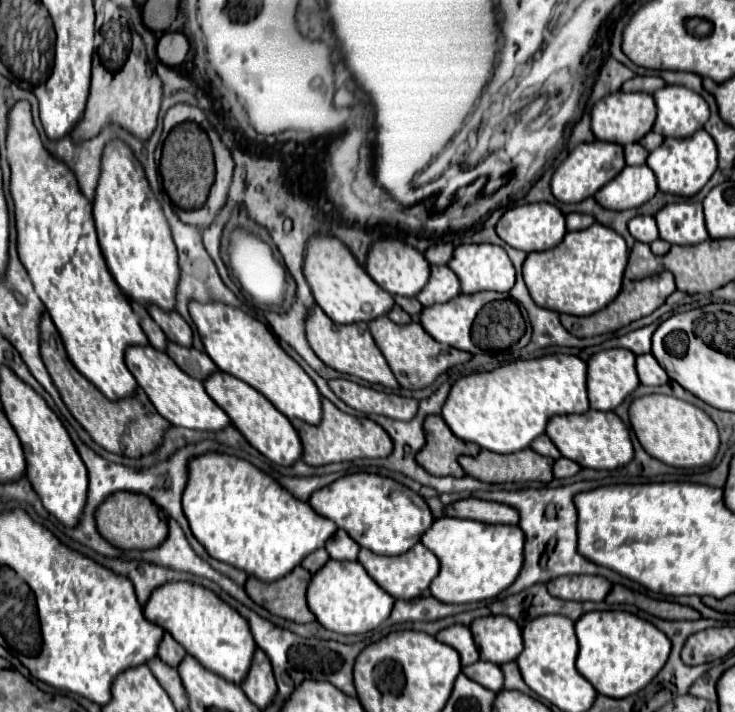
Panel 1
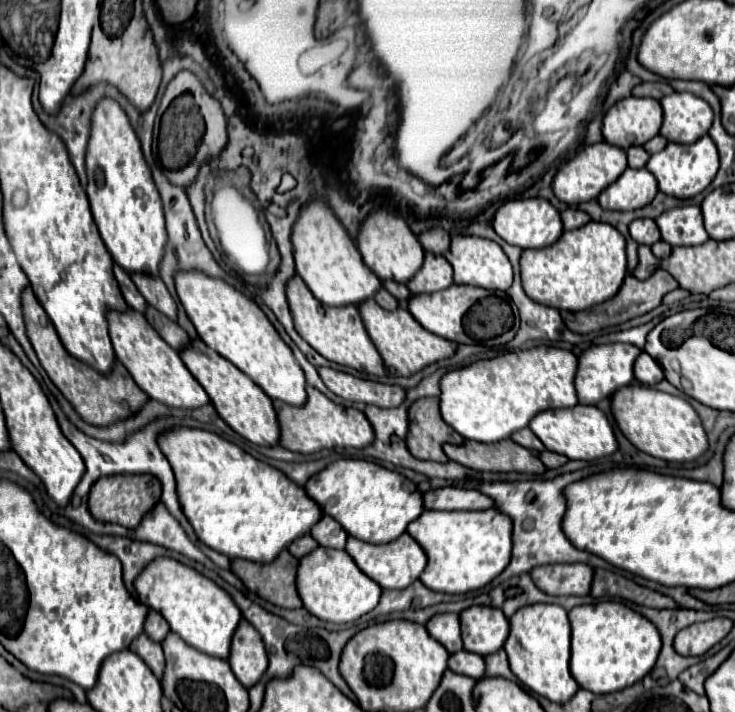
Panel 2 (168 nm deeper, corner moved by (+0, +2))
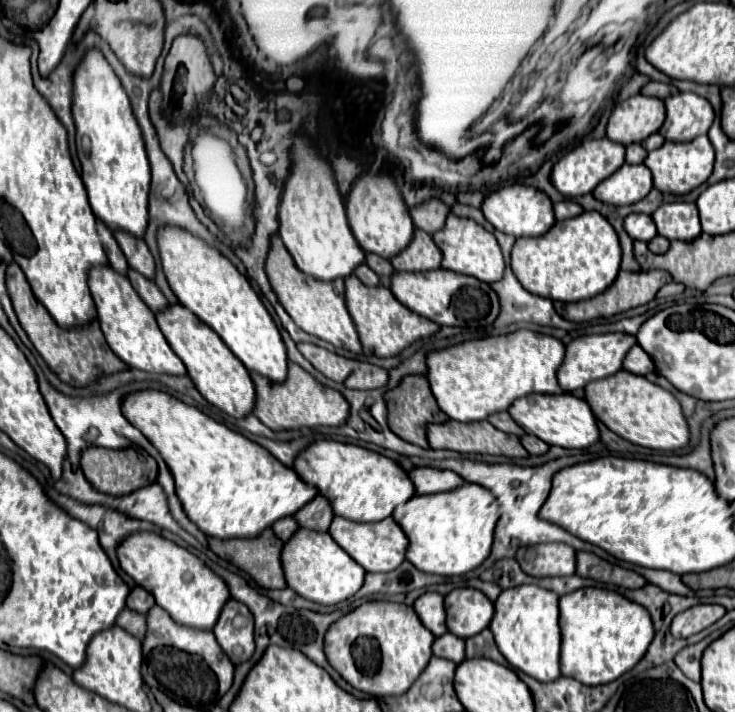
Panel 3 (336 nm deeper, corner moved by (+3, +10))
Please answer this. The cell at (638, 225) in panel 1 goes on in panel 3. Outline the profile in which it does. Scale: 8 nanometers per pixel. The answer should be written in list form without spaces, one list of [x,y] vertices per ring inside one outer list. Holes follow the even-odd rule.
[[[629,214],[625,218],[625,230],[633,240],[643,240],[643,242],[649,242],[651,238],[657,236],[655,222],[649,214]]]

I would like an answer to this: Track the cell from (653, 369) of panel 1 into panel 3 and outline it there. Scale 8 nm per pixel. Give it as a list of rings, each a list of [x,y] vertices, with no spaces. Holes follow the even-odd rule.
[[[633,346],[629,350],[629,354],[625,356],[625,360],[623,360],[623,370],[645,376],[645,374],[655,370],[655,364],[653,364],[651,356],[641,346]]]

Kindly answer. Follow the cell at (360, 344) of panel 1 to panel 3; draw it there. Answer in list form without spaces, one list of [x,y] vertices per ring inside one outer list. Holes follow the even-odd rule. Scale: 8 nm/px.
[[[277,234],[271,242],[271,250],[269,250],[269,258],[267,258],[267,276],[271,278],[271,286],[281,302],[281,306],[287,310],[287,314],[293,318],[293,322],[301,330],[333,344],[335,348],[345,348],[353,354],[363,354],[357,328],[355,328],[355,324],[349,316],[347,304],[345,304],[345,284],[341,278],[335,282],[317,282],[315,278],[307,278],[307,274],[303,274],[295,266],[291,254],[287,252],[287,248],[283,246],[283,242]]]

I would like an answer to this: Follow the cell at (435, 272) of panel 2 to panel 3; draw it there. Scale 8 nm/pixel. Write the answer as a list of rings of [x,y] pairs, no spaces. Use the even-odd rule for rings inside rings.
[[[415,230],[415,236],[407,250],[391,258],[391,264],[397,272],[427,272],[441,266],[441,252],[423,230]]]

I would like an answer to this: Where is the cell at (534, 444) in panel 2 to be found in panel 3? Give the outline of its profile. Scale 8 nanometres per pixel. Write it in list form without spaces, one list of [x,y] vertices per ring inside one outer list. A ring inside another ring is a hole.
[[[507,412],[493,414],[493,416],[489,418],[489,422],[491,422],[495,428],[499,428],[499,430],[503,430],[503,432],[507,432],[507,434],[515,434],[515,436],[523,436],[523,434],[525,434],[525,430],[523,430]]]

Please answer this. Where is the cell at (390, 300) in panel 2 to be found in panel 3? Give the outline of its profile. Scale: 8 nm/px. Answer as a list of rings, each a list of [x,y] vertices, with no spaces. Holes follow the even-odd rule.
[[[361,264],[357,270],[355,270],[355,274],[361,278],[361,282],[363,284],[367,284],[367,286],[379,286],[381,282],[379,282],[379,276],[369,268],[369,266],[365,266],[365,264]]]

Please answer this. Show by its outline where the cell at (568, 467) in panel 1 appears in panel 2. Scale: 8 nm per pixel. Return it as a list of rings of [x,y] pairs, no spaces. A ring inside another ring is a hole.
[[[542,450],[542,452],[540,452],[540,460],[542,460],[542,464],[544,464],[546,468],[558,468],[558,466],[562,466],[562,464],[568,462],[566,456],[556,454],[556,452],[550,452],[550,450]]]

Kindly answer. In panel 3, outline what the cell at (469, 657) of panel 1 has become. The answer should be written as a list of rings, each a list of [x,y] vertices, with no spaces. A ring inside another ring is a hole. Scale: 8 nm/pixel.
[[[425,592],[413,604],[415,612],[419,614],[423,626],[433,632],[433,636],[441,636],[447,632],[445,626],[445,598],[437,592]]]

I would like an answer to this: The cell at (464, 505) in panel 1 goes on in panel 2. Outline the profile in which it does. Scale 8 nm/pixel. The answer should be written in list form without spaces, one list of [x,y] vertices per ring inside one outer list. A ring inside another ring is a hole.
[[[444,486],[424,494],[428,510],[486,510],[494,508],[494,500],[478,490]]]

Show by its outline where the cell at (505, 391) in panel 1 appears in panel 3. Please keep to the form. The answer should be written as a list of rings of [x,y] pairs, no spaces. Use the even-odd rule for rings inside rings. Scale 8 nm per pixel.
[[[517,330],[507,336],[491,336],[481,340],[469,340],[459,346],[431,352],[427,356],[427,380],[431,384],[433,396],[437,398],[439,408],[457,422],[481,422],[495,412],[507,410],[517,398],[527,396],[531,392],[541,394],[561,394],[561,386],[557,382],[557,368],[565,358],[565,346],[553,336],[533,334],[531,330]]]

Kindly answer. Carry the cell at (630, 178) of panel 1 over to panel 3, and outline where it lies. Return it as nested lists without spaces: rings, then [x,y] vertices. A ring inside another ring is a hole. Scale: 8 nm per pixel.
[[[623,164],[593,190],[593,196],[605,204],[625,206],[643,200],[651,188],[651,170],[645,164]]]

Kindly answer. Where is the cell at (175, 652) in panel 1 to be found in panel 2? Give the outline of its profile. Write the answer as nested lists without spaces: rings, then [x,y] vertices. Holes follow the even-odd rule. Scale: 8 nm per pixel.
[[[148,610],[146,622],[144,622],[144,632],[154,640],[154,642],[162,642],[164,634],[168,632],[168,622],[156,612],[156,610]]]

